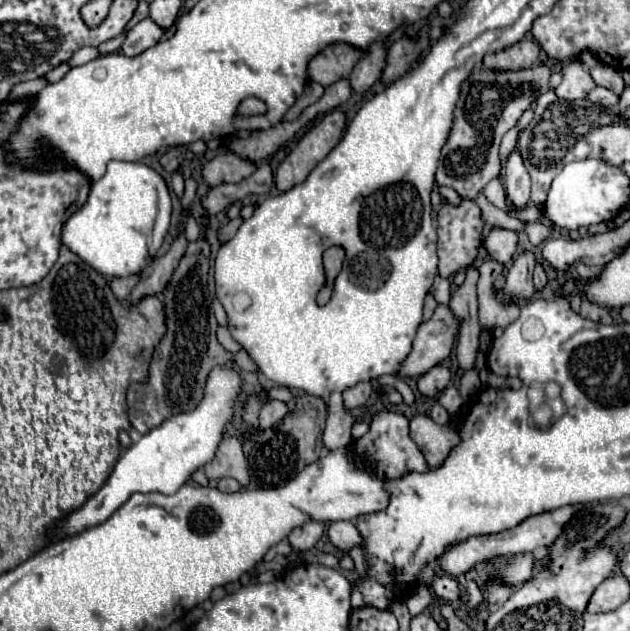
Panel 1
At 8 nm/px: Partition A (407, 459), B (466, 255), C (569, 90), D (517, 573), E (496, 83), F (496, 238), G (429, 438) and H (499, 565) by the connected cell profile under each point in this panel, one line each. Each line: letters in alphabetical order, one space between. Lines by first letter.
A
B
C
D H
E
F
G

